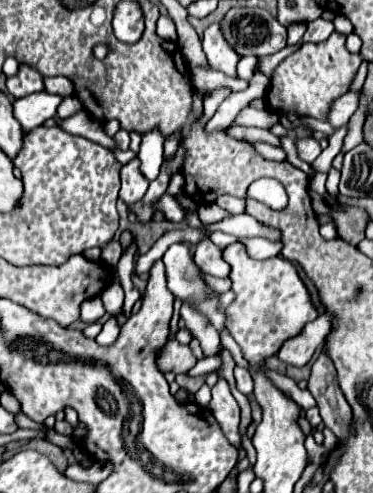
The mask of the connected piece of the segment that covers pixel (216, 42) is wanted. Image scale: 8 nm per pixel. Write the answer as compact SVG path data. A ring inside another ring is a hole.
M219 23L209 25L205 29L205 35L201 41L203 41L203 53L207 55L209 65L217 71L223 71L223 73L235 77L241 55L225 41L225 37L221 33L221 25Z

